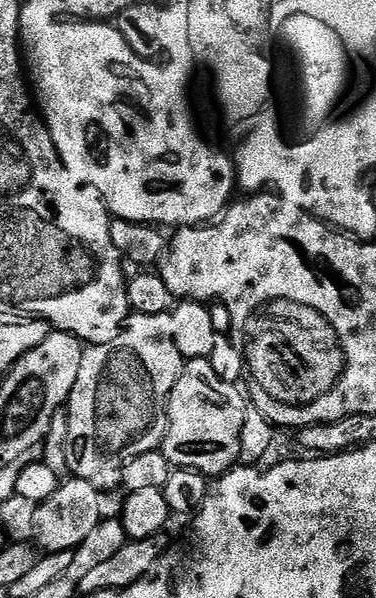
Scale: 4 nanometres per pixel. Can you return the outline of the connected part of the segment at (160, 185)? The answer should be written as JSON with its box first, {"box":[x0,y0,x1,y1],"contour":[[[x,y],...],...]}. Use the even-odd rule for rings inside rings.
{"box":[22,18,237,226],"contour":[[[32,18],[25,22],[25,38],[31,46],[22,54],[24,61],[31,63],[29,84],[37,93],[37,104],[41,109],[41,117],[46,124],[53,143],[60,155],[61,162],[68,168],[69,174],[82,184],[91,184],[100,191],[107,204],[107,211],[112,217],[127,220],[129,223],[164,226],[194,226],[214,221],[223,215],[228,204],[232,203],[237,192],[237,164],[223,152],[218,152],[206,139],[195,140],[195,132],[191,132],[191,120],[187,120],[187,100],[183,100],[183,76],[171,76],[163,73],[163,68],[155,68],[155,64],[143,64],[143,60],[135,60],[131,52],[127,52],[127,44],[111,32],[111,28],[100,27],[95,21],[81,24],[58,24],[53,28],[45,28],[46,19]]]}

